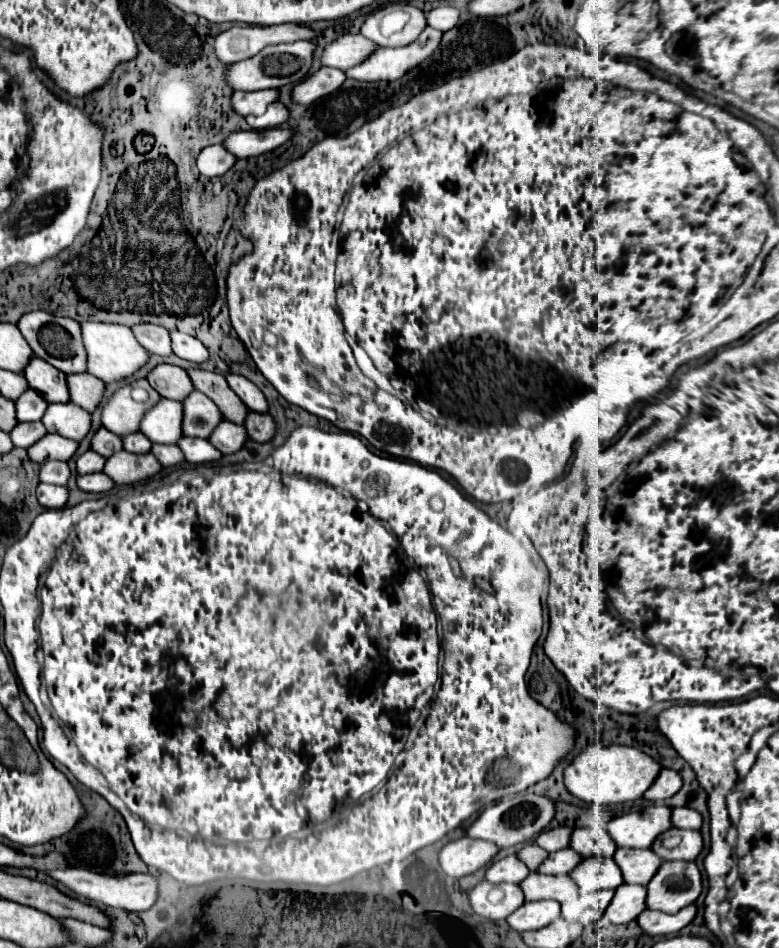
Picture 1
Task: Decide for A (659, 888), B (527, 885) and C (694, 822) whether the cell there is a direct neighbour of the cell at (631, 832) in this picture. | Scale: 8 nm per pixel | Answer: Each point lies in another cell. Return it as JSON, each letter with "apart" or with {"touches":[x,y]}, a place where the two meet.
{"A":"apart","B":"apart","C":{"touches":[671,818]}}

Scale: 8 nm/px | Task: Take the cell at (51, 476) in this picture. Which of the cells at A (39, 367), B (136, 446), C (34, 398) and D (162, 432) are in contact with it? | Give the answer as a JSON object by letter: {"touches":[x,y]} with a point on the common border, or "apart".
{"A":"apart","B":"apart","C":"apart","D":"apart"}

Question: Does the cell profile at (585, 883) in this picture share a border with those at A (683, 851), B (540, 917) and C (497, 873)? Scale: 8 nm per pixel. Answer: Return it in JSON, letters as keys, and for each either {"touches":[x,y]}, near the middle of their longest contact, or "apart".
{"A":"apart","B":"apart","C":"apart"}

